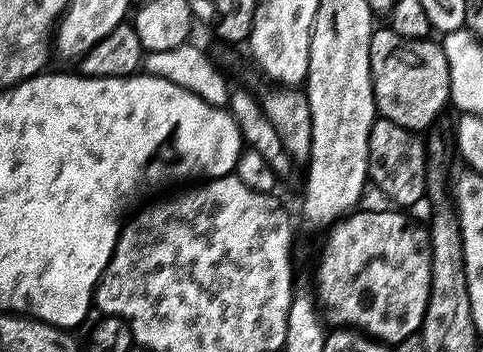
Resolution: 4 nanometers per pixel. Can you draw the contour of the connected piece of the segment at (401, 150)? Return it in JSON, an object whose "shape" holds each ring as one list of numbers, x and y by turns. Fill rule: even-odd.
{"shape":[[384,118,373,121,369,139,369,180,390,200,390,205,409,210,427,196,427,144,418,133]]}

